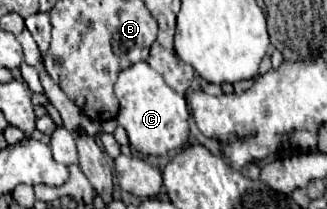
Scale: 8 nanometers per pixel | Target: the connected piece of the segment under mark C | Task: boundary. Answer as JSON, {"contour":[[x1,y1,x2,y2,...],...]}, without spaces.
{"contour":[[141,61,131,65,129,69,119,73,115,83,115,95,119,99,119,115,117,123,127,131,129,143,143,155,165,157,169,153,177,153,189,141,189,109,185,103,185,95,173,91,157,73,149,67,149,63]]}

